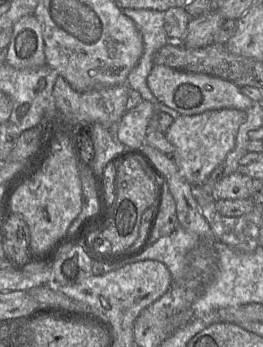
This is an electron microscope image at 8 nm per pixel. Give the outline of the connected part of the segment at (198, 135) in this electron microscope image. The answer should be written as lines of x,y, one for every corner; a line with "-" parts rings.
236,109
209,110
197,115
181,115
175,119
165,133
174,146
172,159
180,174
191,186
202,186
211,173
225,160
235,147
240,125
246,119
246,112

